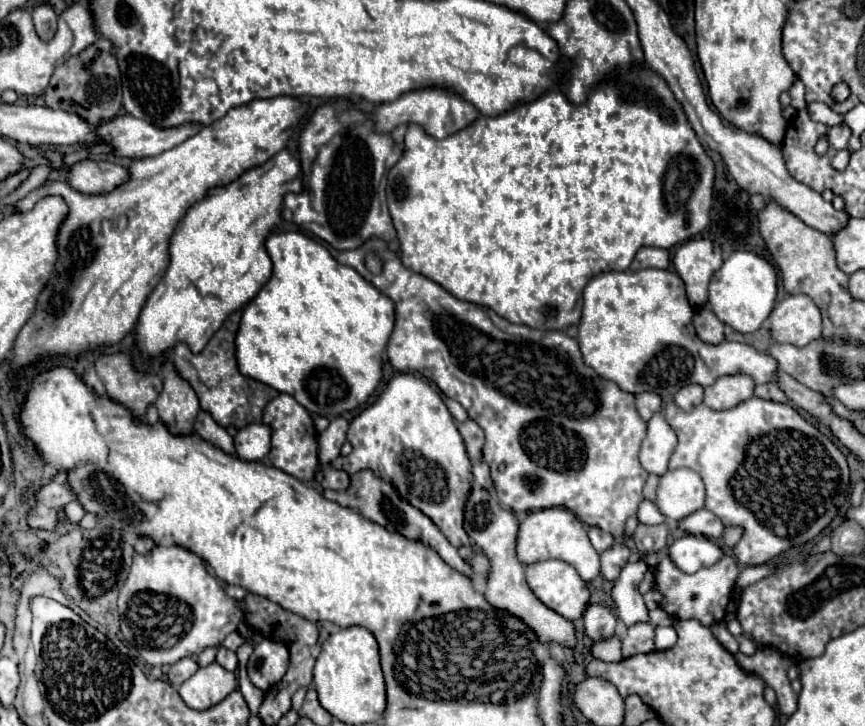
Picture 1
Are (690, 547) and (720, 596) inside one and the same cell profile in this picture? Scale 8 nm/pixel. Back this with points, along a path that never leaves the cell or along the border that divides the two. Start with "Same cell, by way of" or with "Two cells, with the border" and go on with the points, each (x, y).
Two cells, with the border (666, 553), (672, 558), (678, 569), (689, 574), (696, 573), (696, 571), (704, 567), (716, 566), (716, 563), (719, 563), (725, 554)

